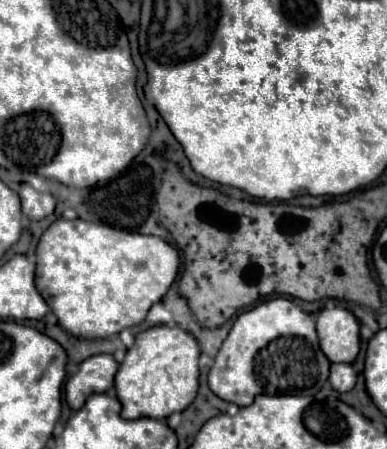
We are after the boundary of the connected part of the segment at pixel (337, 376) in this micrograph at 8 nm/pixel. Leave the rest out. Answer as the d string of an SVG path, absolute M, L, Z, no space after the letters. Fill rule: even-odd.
M335 363L331 365L331 375L329 381L333 385L335 391L345 393L351 391L355 387L355 371L351 365L343 365L343 363Z

